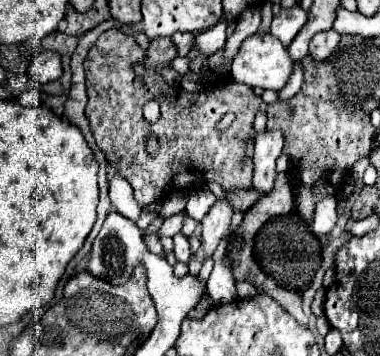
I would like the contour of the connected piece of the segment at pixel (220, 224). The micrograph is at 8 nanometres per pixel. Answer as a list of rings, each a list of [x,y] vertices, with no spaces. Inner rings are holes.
[[[225,198],[217,200],[213,204],[213,210],[209,210],[209,214],[205,214],[205,218],[201,220],[203,244],[189,262],[189,274],[193,274],[193,276],[199,274],[203,262],[215,252],[217,244],[227,234],[227,230],[231,226],[231,218],[233,218],[233,206],[229,206],[229,202],[225,202]]]

